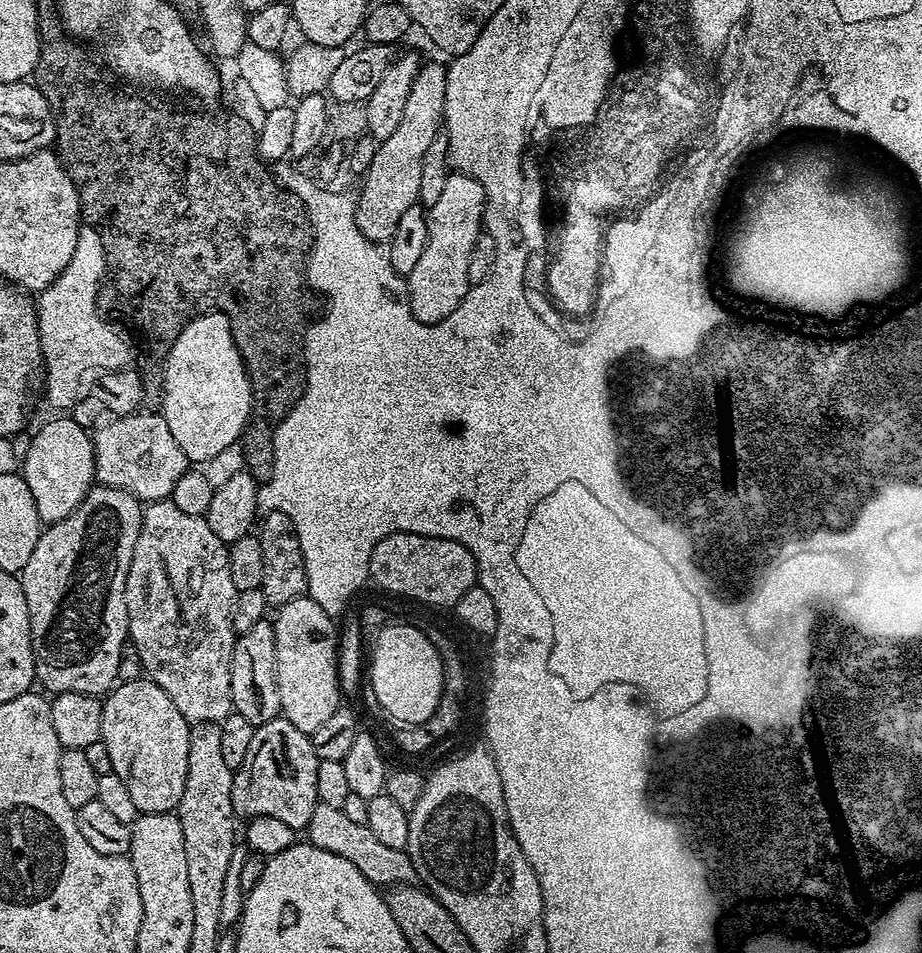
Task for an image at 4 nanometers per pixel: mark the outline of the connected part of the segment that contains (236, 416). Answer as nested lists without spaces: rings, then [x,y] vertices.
[[[206,312],[191,320],[178,334],[167,360],[162,365],[164,380],[164,409],[162,415],[174,442],[182,446],[182,454],[196,466],[204,466],[222,450],[237,443],[243,437],[252,419],[252,381],[244,368],[238,346],[232,337],[228,317],[220,312]]]

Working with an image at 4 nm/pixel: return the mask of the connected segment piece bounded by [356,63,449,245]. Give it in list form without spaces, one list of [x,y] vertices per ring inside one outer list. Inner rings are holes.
[[[425,63],[410,90],[398,128],[390,138],[376,145],[374,162],[362,177],[364,185],[358,191],[356,205],[358,230],[374,244],[383,245],[391,240],[394,230],[398,230],[402,214],[406,214],[406,210],[420,199],[418,186],[422,182],[422,162],[437,143],[436,135],[442,132],[448,83],[448,69],[443,63]]]

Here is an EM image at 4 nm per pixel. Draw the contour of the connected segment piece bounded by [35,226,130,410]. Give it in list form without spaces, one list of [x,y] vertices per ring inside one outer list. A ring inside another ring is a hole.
[[[81,227],[78,246],[74,246],[74,258],[66,262],[66,270],[62,270],[60,277],[39,293],[35,301],[44,355],[42,384],[48,387],[49,406],[60,408],[56,410],[72,410],[68,408],[79,402],[83,376],[129,367],[127,342],[100,317],[100,308],[96,305],[96,299],[101,299],[107,272],[108,257],[104,254],[102,238],[95,228]]]

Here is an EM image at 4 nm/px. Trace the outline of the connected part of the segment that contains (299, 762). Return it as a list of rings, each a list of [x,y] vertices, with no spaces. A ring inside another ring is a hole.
[[[277,718],[257,727],[246,762],[232,773],[232,805],[237,817],[279,818],[286,826],[307,829],[318,803],[318,766],[311,735]]]

